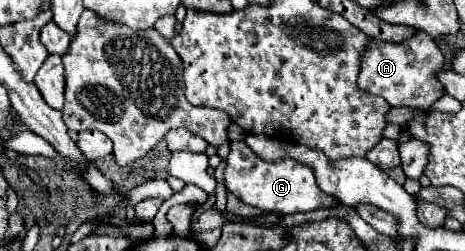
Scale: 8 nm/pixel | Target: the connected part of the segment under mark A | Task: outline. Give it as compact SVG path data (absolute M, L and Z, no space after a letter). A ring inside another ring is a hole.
M417 29L415 37L409 37L401 43L375 41L369 37L367 49L361 53L357 85L365 93L383 97L389 105L429 111L431 105L445 95L445 87L437 79L441 71L445 71L445 57L441 49L425 31Z

